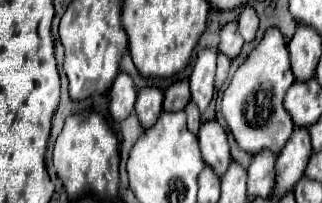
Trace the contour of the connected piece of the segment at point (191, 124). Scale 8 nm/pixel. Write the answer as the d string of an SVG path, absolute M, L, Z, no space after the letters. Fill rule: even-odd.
M190 102L190 104L186 106L186 114L188 114L188 130L190 130L192 134L198 134L200 124L202 124L202 120L200 120L200 112L198 112L198 106L194 106L194 102Z

